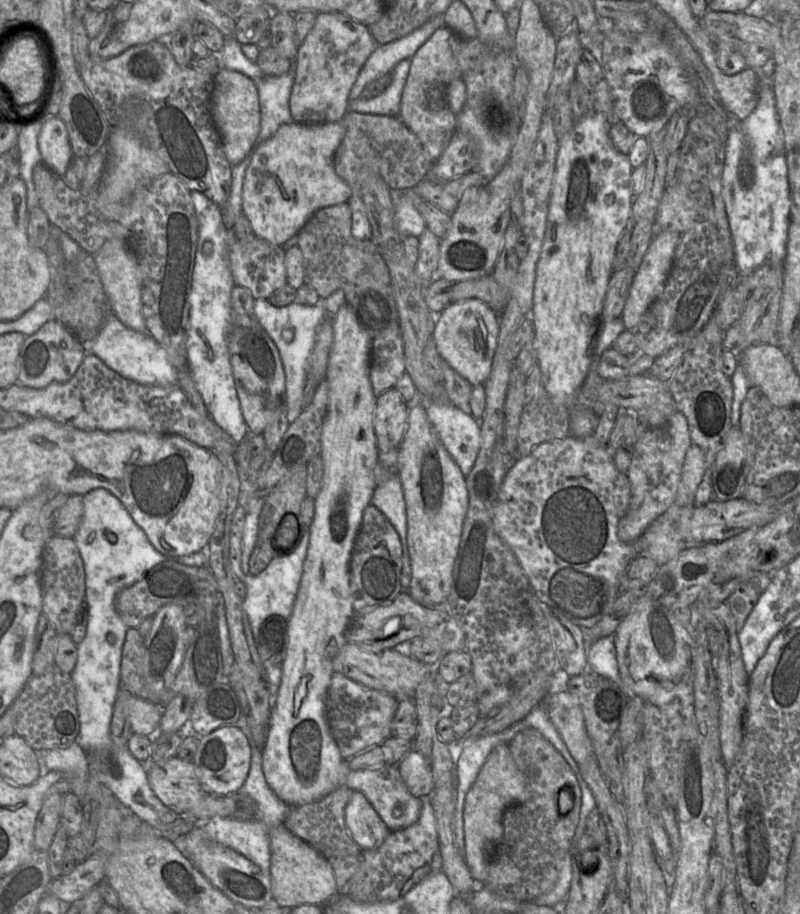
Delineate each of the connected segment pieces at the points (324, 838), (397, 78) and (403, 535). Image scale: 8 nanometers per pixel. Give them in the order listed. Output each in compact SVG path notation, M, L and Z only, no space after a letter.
M342 785L315 802L291 806L284 821L292 834L313 846L329 861L341 895L347 895L363 860L362 850L354 843L345 825L344 810L352 792L351 788Z
M403 59L391 70L390 85L369 99L358 97L349 103L349 110L364 114L399 116L402 93L408 78L411 59Z
M392 476L385 482L376 486L373 493L370 505L375 506L380 510L385 517L389 520L392 526L395 528L399 535L402 548L402 568L401 568L401 587L402 591L407 592L410 582L411 582L411 561L407 544L407 513L406 504L404 500L403 488L398 476Z

